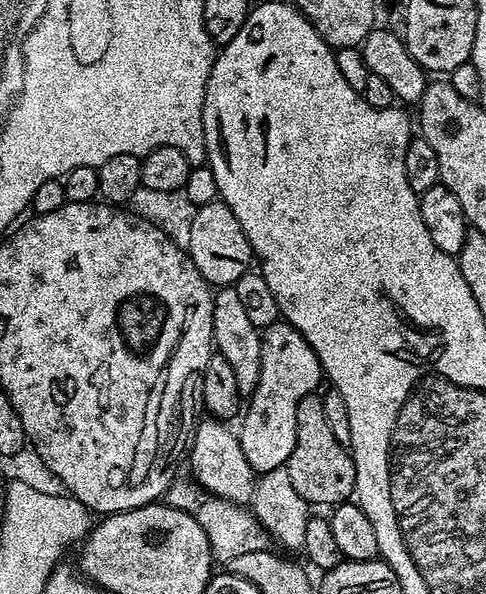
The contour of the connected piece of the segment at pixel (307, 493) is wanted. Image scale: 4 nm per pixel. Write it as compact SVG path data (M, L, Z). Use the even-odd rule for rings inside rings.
M319 393L307 394L302 404L298 404L294 452L290 452L286 469L290 472L290 481L294 483L298 496L313 507L331 508L353 497L356 488L354 460L349 447L340 442L330 429L324 400Z

